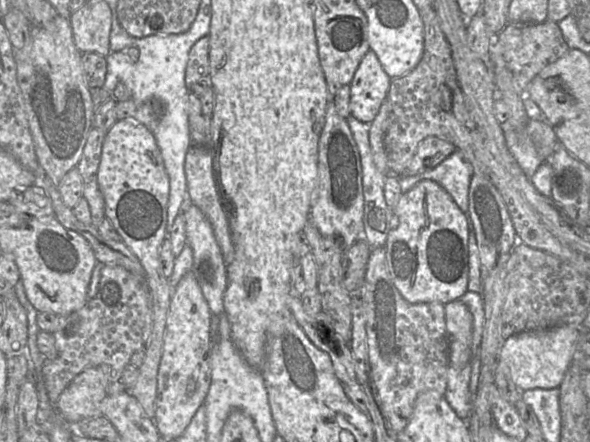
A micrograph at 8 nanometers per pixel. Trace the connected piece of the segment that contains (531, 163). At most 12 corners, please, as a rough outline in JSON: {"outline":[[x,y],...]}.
{"outline":[[545,120],[501,126],[507,146],[528,178],[558,147]]}

